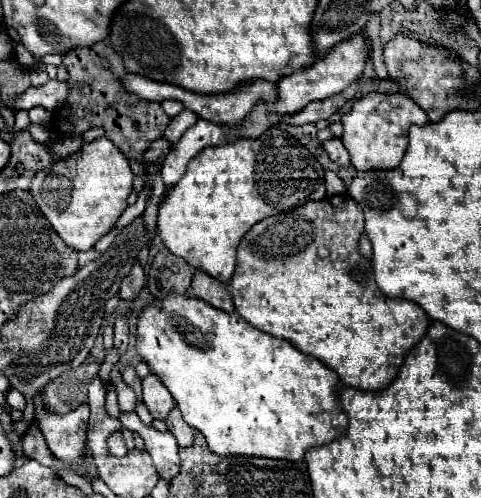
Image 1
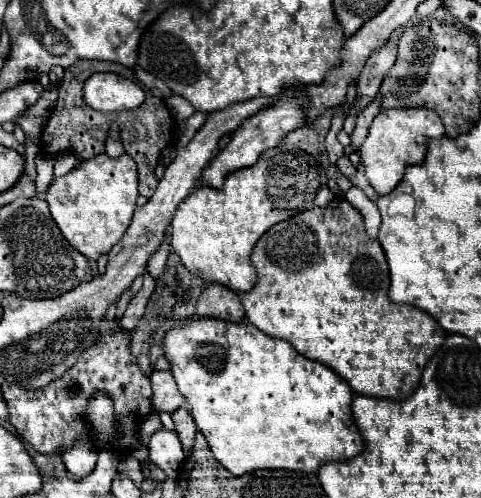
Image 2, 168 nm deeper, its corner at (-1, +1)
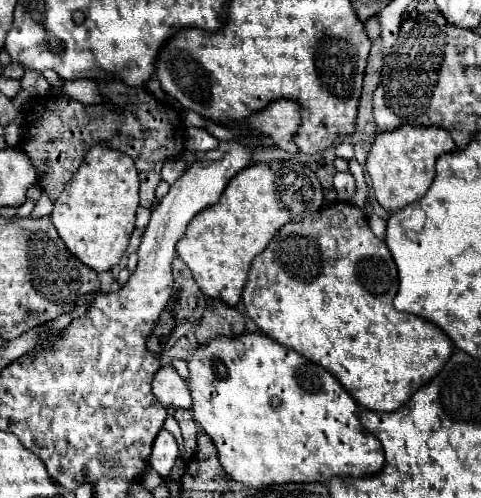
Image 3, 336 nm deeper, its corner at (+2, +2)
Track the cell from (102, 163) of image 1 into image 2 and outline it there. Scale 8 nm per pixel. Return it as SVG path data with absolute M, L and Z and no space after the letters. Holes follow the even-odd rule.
M99 154L69 174L53 180L45 200L67 242L87 260L97 260L99 256L107 254L125 234L133 218L137 196L137 166L133 158L127 154L119 158Z

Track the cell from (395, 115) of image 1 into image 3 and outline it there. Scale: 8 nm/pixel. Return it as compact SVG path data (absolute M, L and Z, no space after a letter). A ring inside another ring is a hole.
M402 125L394 131L380 131L368 151L366 171L372 179L376 201L386 211L396 211L408 203L418 201L434 179L434 163L446 153L454 151L450 133L436 125Z

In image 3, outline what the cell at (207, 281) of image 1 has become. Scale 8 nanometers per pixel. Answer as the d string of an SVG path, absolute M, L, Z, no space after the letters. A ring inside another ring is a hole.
M212 299L212 303L208 305L210 307L206 307L196 329L198 343L206 343L206 339L214 339L220 335L236 337L244 331L244 315L236 307L230 307L220 299Z

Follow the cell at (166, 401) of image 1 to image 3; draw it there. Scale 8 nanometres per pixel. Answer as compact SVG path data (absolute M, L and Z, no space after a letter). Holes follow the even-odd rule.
M170 365L160 367L158 373L154 375L152 393L164 407L188 409L192 405L192 397L190 397L186 381Z

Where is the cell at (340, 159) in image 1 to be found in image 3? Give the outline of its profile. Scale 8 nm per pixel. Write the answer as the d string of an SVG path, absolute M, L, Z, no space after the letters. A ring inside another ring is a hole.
M350 171L344 173L336 173L334 175L334 189L338 191L338 199L340 201L348 201L354 191L356 191L356 183L354 183L354 175Z

